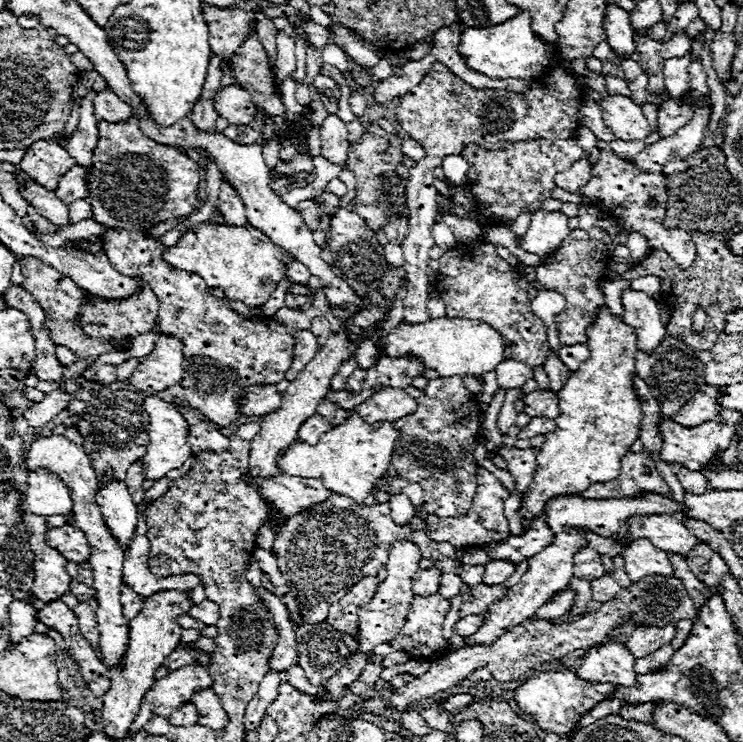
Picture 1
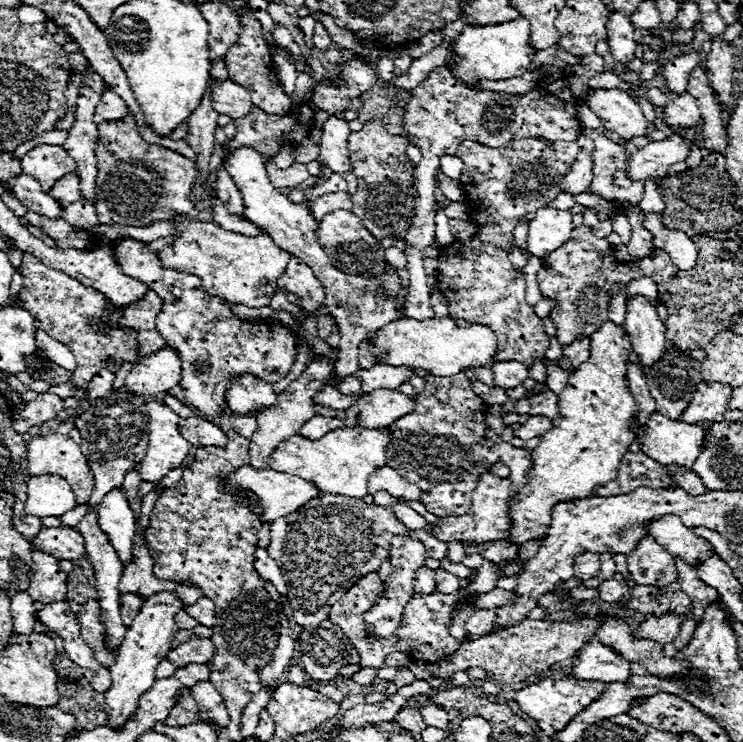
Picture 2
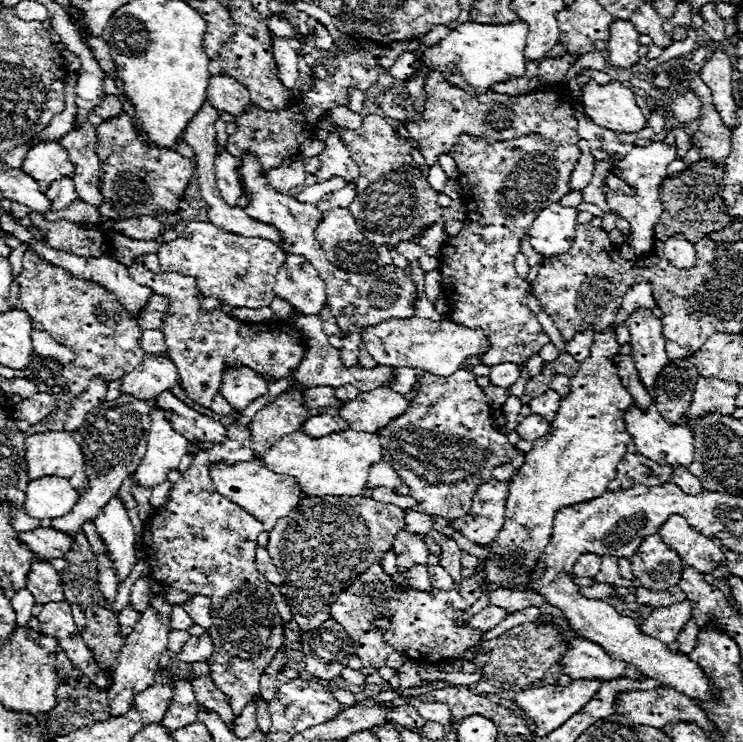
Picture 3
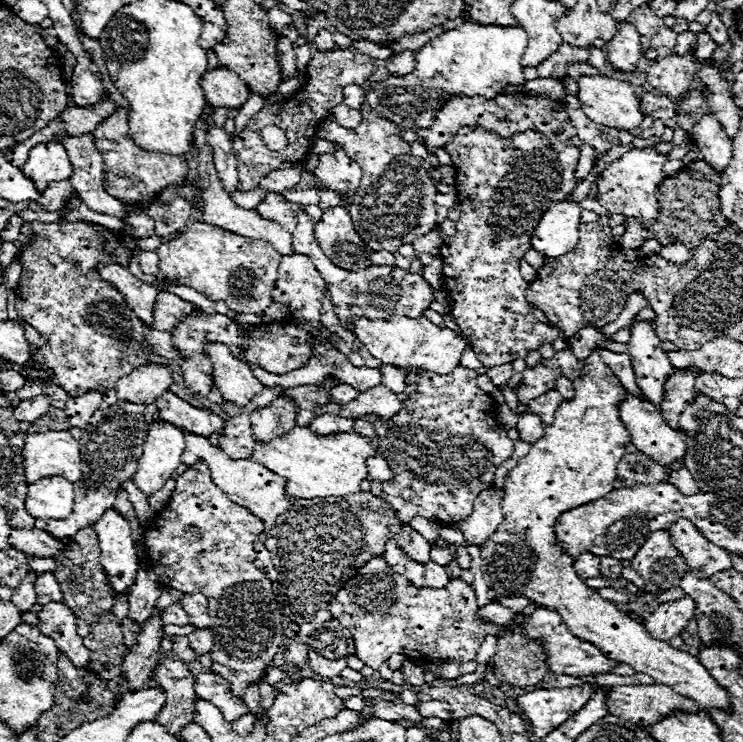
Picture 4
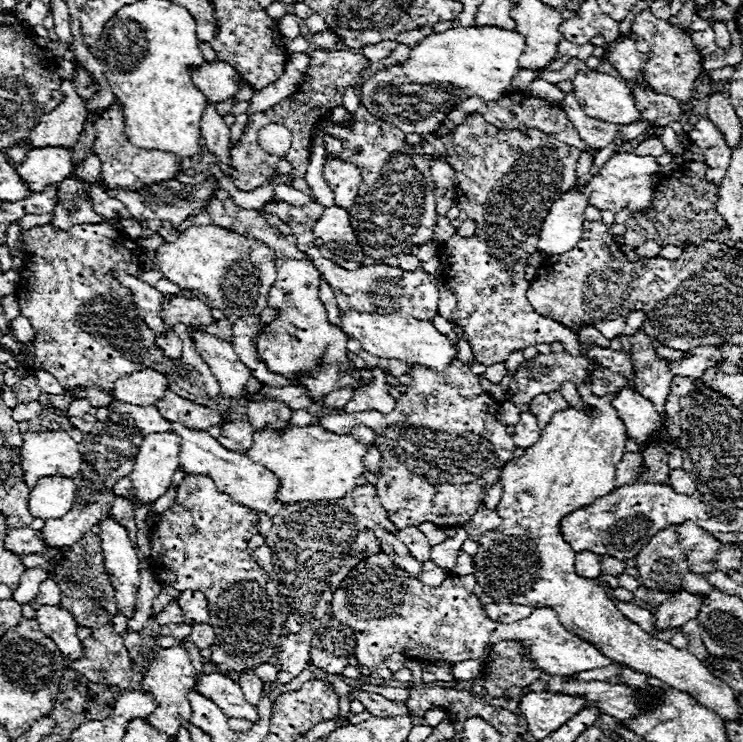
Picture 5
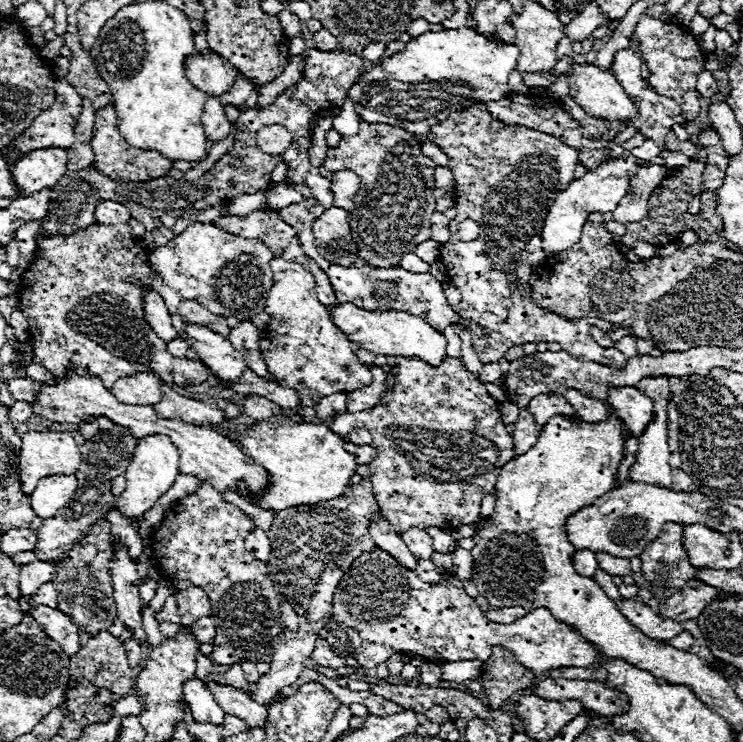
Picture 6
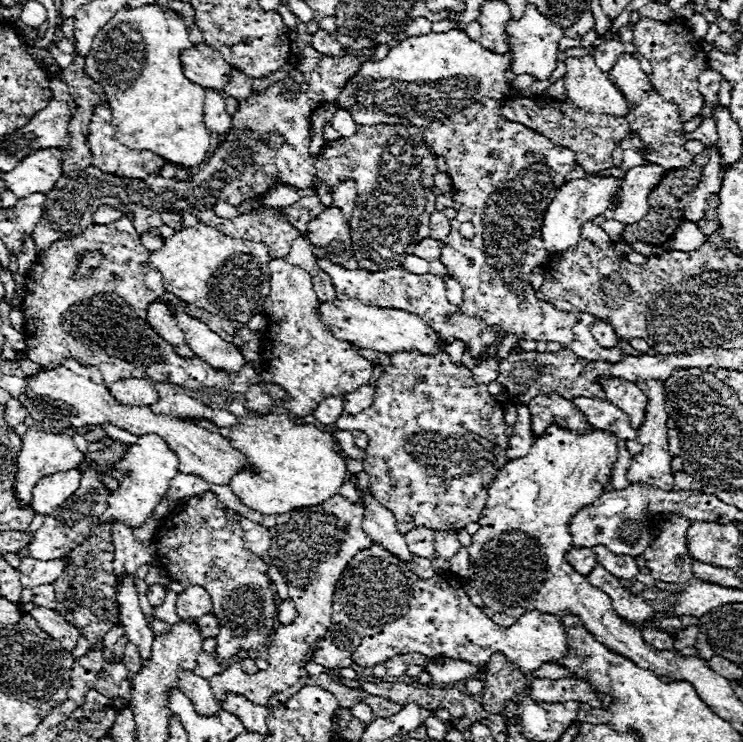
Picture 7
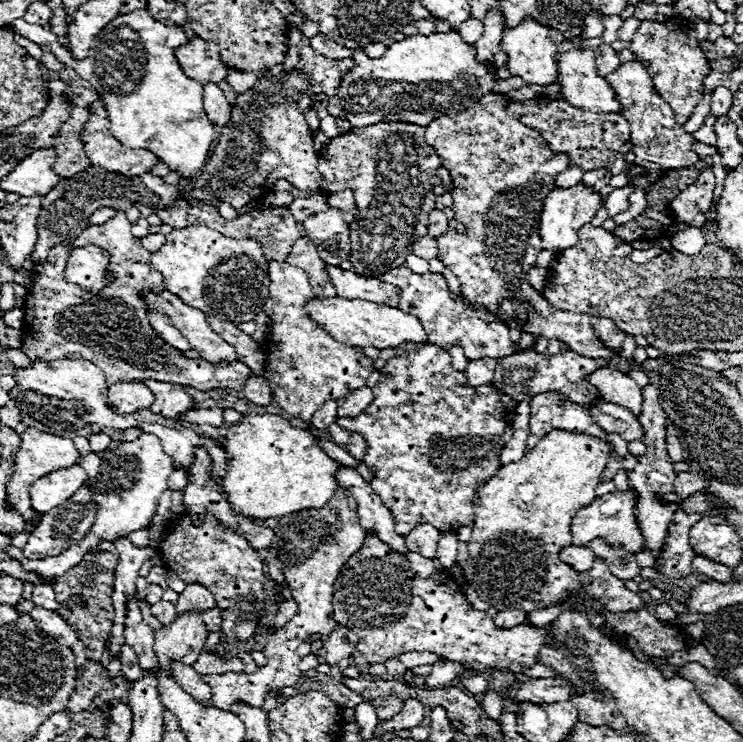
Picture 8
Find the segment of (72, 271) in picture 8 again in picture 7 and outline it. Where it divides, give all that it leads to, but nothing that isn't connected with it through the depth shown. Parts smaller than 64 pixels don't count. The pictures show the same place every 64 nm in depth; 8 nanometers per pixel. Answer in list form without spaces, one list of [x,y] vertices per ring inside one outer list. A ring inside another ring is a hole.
[[[86,254],[84,260],[80,262],[78,270],[76,270],[76,278],[78,278],[78,276],[84,276],[84,274],[86,274],[90,268],[94,268],[96,264],[100,264],[100,256],[96,256],[96,254]]]

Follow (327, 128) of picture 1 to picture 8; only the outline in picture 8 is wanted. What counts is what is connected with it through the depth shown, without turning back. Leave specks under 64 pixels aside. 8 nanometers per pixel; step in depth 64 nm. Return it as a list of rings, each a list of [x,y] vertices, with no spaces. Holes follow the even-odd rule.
[[[344,188],[340,192],[334,192],[328,196],[328,206],[332,208],[340,208],[340,212],[344,212],[344,220],[352,222],[354,214],[356,214],[356,202],[354,202],[354,194],[350,188]]]

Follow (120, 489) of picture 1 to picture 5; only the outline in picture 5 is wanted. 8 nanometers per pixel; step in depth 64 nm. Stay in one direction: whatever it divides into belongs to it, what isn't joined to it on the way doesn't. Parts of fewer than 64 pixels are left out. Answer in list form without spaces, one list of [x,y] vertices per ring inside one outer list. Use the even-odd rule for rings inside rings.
[[[112,516],[98,522],[98,526],[102,536],[104,568],[116,592],[116,606],[130,618],[134,610],[136,588],[140,584],[140,560],[136,556],[136,548],[128,538],[128,530],[122,524],[118,524]]]

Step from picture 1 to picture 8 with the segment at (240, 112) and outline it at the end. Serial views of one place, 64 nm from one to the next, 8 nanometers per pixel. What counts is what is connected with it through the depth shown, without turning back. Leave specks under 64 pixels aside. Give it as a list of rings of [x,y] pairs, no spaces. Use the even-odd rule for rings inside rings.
[[[194,38],[184,48],[176,48],[176,58],[184,68],[184,74],[200,84],[218,84],[226,80],[230,68],[220,60],[220,50],[216,44],[202,38]]]

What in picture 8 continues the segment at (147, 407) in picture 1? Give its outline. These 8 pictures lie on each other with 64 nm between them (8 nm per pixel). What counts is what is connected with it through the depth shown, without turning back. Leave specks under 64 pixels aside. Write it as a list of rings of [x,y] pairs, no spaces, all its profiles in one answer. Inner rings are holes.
[[[142,432],[138,440],[134,442],[116,442],[114,448],[106,450],[102,456],[102,474],[98,478],[90,478],[90,484],[96,492],[96,502],[100,506],[96,522],[88,536],[80,542],[68,548],[64,554],[48,558],[48,560],[30,560],[22,556],[22,550],[12,546],[6,552],[16,558],[26,572],[36,572],[40,574],[46,582],[62,576],[68,572],[68,568],[76,566],[84,552],[92,546],[98,544],[98,540],[116,540],[120,534],[130,534],[134,530],[148,528],[158,504],[160,494],[168,488],[168,478],[174,472],[174,460],[162,450],[160,438],[154,434]]]

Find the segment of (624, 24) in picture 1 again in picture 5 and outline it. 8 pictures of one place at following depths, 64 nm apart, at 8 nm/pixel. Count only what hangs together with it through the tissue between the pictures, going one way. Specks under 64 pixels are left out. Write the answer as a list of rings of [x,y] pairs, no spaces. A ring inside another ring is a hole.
[[[630,32],[622,42],[610,42],[606,60],[620,72],[624,80],[634,80],[636,74],[640,72],[642,60],[640,52],[636,50],[636,36]]]

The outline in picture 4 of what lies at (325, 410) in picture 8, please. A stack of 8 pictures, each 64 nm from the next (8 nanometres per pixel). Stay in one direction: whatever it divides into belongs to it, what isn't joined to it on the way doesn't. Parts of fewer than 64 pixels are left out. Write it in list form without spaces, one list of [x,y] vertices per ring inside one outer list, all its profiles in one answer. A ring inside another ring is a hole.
[[[340,384],[340,386],[334,386],[332,390],[330,390],[330,396],[332,396],[332,402],[334,404],[346,404],[346,402],[350,402],[350,400],[354,400],[356,396],[358,396],[358,392],[356,392],[356,388],[352,388],[352,386],[348,386],[348,384]]]

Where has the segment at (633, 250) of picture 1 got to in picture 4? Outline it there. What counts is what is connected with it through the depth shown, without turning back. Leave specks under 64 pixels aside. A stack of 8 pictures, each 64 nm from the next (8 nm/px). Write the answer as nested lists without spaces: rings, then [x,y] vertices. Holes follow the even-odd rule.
[[[656,146],[652,148],[632,148],[624,152],[618,160],[614,160],[600,178],[598,202],[612,214],[622,214],[626,218],[640,218],[644,228],[650,228],[658,218],[658,202],[656,202],[656,188],[660,180],[666,178],[662,166],[668,162],[666,154],[660,154]]]

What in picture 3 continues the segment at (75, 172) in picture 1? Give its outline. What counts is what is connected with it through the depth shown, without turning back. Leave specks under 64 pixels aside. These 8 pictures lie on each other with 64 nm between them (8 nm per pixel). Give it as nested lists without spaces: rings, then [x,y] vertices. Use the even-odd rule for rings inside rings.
[[[60,178],[56,180],[48,190],[46,196],[50,196],[54,210],[62,210],[68,204],[72,204],[74,200],[78,200],[78,192],[74,188],[74,180],[72,178]]]

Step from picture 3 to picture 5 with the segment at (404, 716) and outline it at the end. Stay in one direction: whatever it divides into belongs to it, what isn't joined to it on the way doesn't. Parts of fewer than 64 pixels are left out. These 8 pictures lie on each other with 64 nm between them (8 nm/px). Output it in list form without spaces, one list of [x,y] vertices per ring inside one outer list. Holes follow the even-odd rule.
[[[358,692],[354,694],[350,700],[360,700],[366,710],[372,712],[372,716],[380,716],[380,718],[392,718],[392,716],[410,716],[410,710],[404,702],[392,702],[386,700],[380,694],[368,694],[368,692]]]

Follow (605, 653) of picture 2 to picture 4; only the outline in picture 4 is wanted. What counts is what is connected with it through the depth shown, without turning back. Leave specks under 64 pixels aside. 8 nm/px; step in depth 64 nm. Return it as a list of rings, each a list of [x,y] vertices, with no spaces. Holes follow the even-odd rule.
[[[536,608],[536,612],[530,616],[530,620],[522,622],[520,626],[526,630],[528,638],[540,638],[544,642],[544,648],[548,652],[548,666],[550,666],[550,672],[554,672],[554,674],[584,678],[590,674],[608,674],[612,668],[618,666],[618,662],[606,658],[598,646],[574,636],[568,630],[568,626],[564,624],[564,620],[560,618],[560,614],[556,614],[554,610]]]

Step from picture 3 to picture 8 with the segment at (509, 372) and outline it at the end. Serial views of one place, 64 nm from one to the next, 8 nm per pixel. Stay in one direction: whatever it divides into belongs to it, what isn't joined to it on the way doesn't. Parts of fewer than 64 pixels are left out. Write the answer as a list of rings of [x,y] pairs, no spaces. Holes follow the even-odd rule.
[[[484,358],[484,360],[470,360],[468,362],[468,384],[480,386],[480,384],[490,384],[494,376],[496,360]]]

